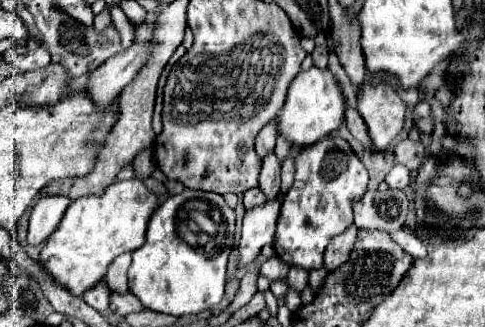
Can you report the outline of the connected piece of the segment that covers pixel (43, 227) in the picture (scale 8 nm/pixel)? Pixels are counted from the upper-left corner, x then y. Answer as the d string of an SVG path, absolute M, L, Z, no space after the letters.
M64 195L40 197L30 215L28 243L30 245L44 243L48 239L48 235L58 227L68 205L70 205L70 197L64 197Z

